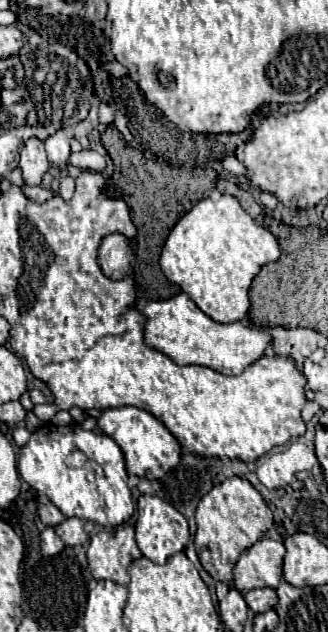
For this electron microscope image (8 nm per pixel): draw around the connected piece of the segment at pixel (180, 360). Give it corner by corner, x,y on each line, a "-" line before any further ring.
178,293
170,299
164,299
164,301
148,301
146,307
142,309
142,315
146,319
144,343
148,347
162,351
164,355
168,355
178,365
204,365
204,367
210,367
210,369
224,373
224,375
240,375
250,363
254,363
256,359
260,359
264,355
264,349
272,341
272,337
260,329
244,327
240,323
228,323
226,325
226,323
218,323
218,321
210,319
206,313
202,313
198,309
198,305
192,299
188,299
186,293

